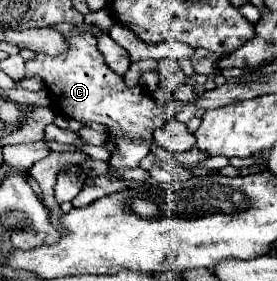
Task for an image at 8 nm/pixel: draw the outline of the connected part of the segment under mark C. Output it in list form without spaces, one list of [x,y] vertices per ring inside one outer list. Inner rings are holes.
[[[77,31],[67,37],[67,51],[61,55],[43,55],[37,53],[25,63],[25,79],[39,77],[47,89],[53,93],[55,107],[79,121],[79,123],[99,123],[107,129],[109,139],[103,147],[111,153],[107,165],[113,171],[135,169],[139,161],[151,151],[153,129],[163,125],[171,115],[161,107],[145,87],[125,85],[123,75],[111,71],[103,61],[103,55],[97,49],[97,39],[89,31]]]

